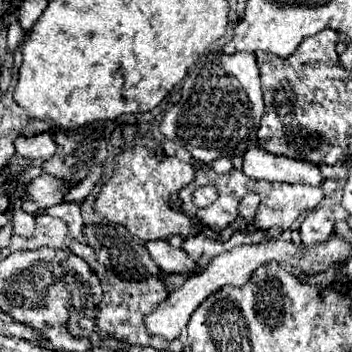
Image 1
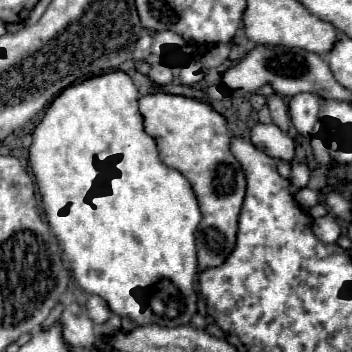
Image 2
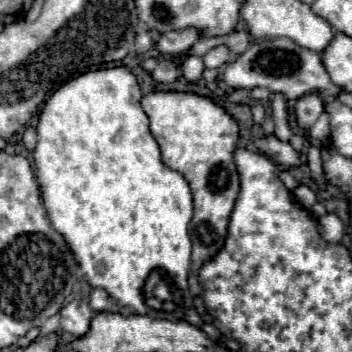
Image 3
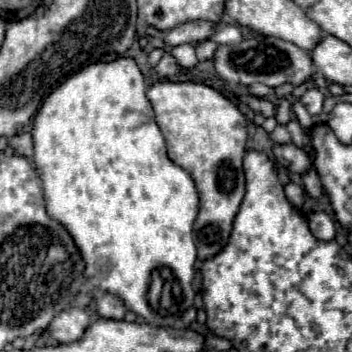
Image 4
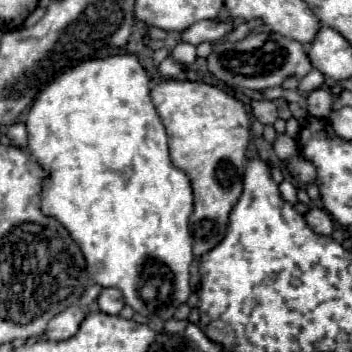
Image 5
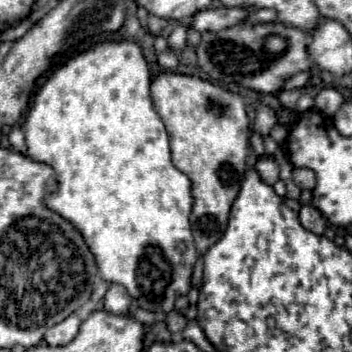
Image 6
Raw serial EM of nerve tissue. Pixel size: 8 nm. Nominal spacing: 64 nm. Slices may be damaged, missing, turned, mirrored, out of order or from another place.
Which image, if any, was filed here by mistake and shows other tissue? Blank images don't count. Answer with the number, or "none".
1

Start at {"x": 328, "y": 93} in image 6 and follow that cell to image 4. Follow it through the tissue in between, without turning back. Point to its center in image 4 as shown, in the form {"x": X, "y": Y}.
{"x": 314, "y": 99}

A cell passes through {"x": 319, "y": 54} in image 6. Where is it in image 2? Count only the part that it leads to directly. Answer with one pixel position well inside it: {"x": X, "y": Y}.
{"x": 348, "y": 62}

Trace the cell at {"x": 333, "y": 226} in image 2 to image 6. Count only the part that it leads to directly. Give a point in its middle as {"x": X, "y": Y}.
{"x": 313, "y": 221}

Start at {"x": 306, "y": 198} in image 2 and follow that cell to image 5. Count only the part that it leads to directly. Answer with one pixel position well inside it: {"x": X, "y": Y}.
{"x": 289, "y": 191}

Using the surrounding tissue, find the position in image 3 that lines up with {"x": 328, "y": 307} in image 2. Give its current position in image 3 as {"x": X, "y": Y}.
{"x": 327, "y": 314}

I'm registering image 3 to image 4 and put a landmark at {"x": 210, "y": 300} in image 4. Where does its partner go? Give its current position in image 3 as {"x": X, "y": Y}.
{"x": 210, "y": 300}

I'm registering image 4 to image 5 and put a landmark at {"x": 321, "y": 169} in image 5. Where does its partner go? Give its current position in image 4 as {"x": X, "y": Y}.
{"x": 320, "y": 166}

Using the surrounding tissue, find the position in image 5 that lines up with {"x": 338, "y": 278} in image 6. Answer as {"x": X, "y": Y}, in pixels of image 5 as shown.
{"x": 340, "y": 273}

